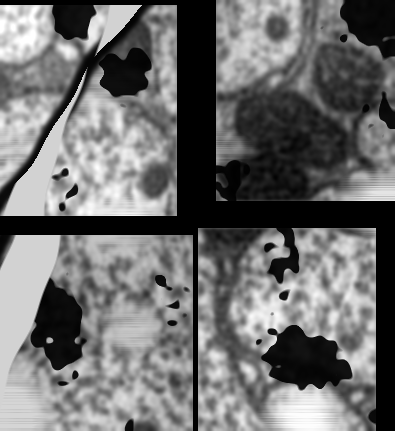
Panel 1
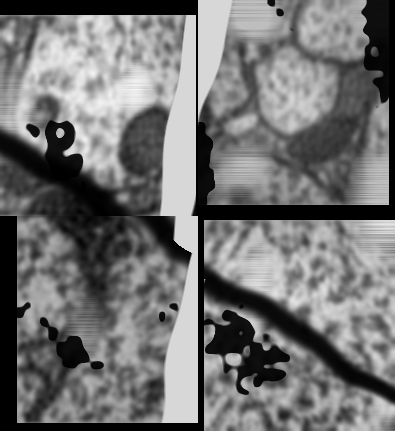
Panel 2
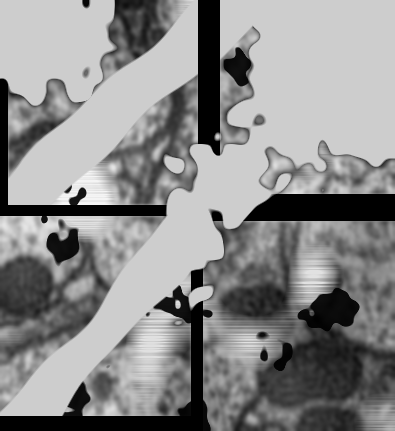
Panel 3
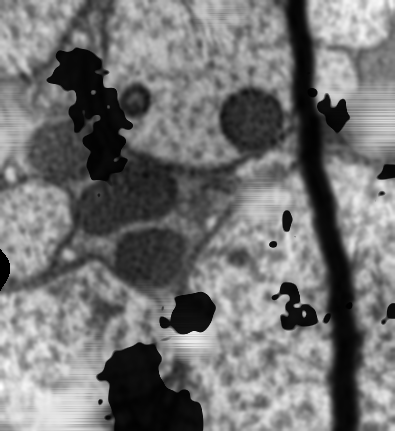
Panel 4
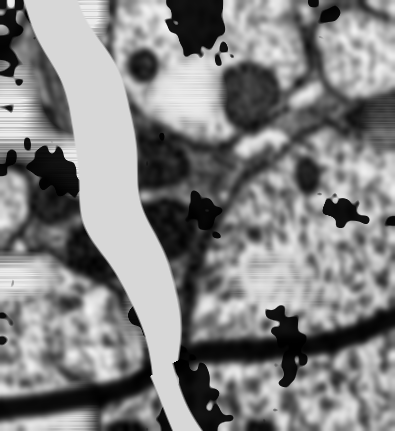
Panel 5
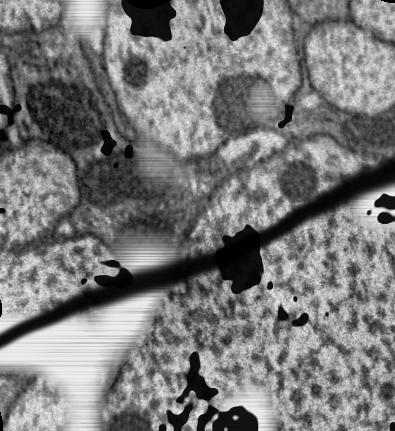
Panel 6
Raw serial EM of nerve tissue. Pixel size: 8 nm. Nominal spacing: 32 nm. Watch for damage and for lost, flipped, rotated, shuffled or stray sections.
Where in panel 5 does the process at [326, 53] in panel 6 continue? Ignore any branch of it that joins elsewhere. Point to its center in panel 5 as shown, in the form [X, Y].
[365, 58]

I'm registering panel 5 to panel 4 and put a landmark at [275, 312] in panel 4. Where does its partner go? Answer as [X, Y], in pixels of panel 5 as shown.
[283, 297]

